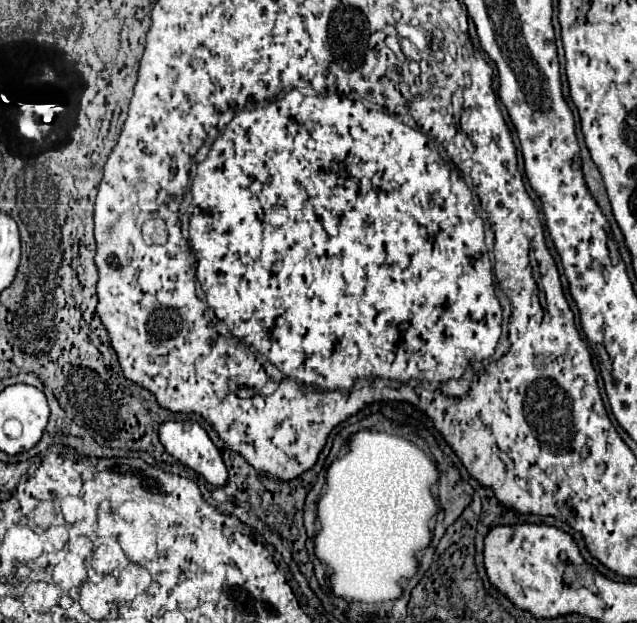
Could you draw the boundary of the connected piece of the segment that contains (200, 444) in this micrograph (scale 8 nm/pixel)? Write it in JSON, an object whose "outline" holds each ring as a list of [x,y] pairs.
{"outline":[[[166,420],[158,428],[158,436],[176,460],[202,474],[210,484],[222,486],[226,482],[228,472],[222,462],[222,454],[198,422]]]}

